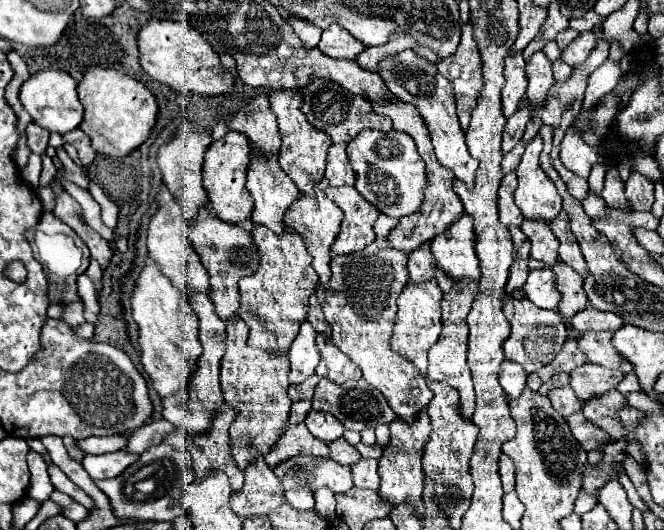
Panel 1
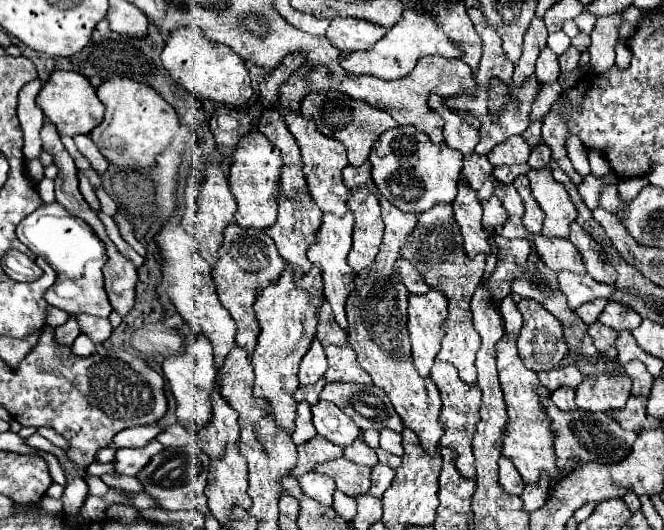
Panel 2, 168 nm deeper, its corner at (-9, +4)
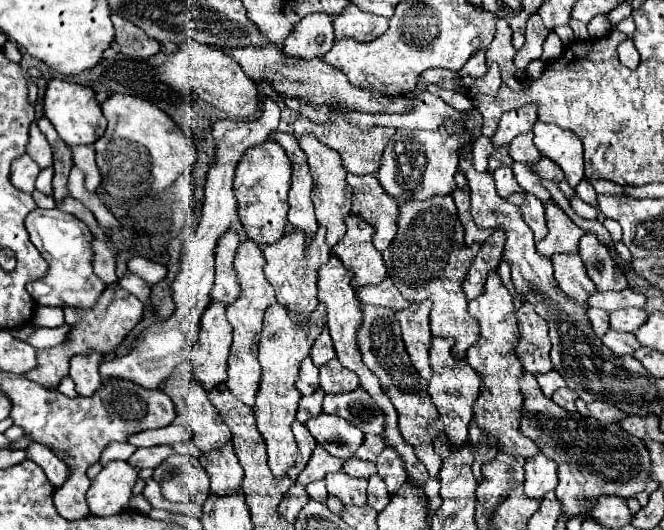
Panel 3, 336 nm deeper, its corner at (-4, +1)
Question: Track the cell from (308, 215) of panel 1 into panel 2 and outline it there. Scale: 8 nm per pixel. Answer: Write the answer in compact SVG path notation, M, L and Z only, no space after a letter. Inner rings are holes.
M351 213L345 217L335 217L335 215L323 215L323 225L319 231L319 239L315 245L309 247L309 261L321 269L323 285L325 285L325 299L331 303L335 321L339 327L347 333L347 317L345 317L345 301L349 293L355 289L355 271L347 265L347 253L351 249L351 233L353 233L353 219Z

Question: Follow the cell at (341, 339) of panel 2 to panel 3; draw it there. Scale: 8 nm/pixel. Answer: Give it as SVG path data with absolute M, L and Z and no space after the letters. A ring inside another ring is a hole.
M324 326L322 334L316 338L314 346L312 346L312 352L310 352L310 358L322 366L326 364L326 360L332 360L336 358L336 352L334 352L334 346L332 346L332 340L330 340L330 334L328 334L328 328Z

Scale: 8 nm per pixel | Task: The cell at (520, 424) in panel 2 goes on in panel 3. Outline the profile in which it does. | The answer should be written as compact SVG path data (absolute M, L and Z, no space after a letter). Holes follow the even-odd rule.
M496 272L488 276L486 292L480 298L474 298L468 302L468 312L478 320L480 324L480 340L468 348L470 366L478 370L484 376L480 396L474 402L474 422L496 436L498 446L506 454L518 454L522 458L532 458L534 454L540 454L536 442L530 442L520 432L520 420L522 420L522 394L520 394L520 378L524 374L524 368L520 360L514 354L514 348L518 346L518 324L516 324L516 310L512 304L512 294L502 286L502 280Z

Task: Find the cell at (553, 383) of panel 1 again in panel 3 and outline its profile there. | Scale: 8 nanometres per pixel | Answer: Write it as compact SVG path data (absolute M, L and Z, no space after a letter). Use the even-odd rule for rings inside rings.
M552 370L552 372L548 372L548 374L538 374L536 380L538 380L538 384L540 384L540 388L542 388L542 392L544 392L546 396L552 396L558 388L564 386L562 376L560 376L556 370Z

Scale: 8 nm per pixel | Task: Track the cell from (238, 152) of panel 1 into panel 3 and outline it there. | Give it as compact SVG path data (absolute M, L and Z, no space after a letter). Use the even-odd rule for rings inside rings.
M266 140L264 144L246 150L236 166L234 194L238 200L238 216L250 240L256 244L274 244L284 236L286 212L288 212L288 188L290 188L290 160L284 150Z

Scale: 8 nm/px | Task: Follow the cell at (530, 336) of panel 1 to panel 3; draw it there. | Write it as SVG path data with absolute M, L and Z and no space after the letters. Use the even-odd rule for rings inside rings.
M529 302L523 303L516 312L520 342L516 346L516 356L522 362L524 370L530 374L546 374L552 370L550 360L550 338L548 324L539 316L534 306Z

